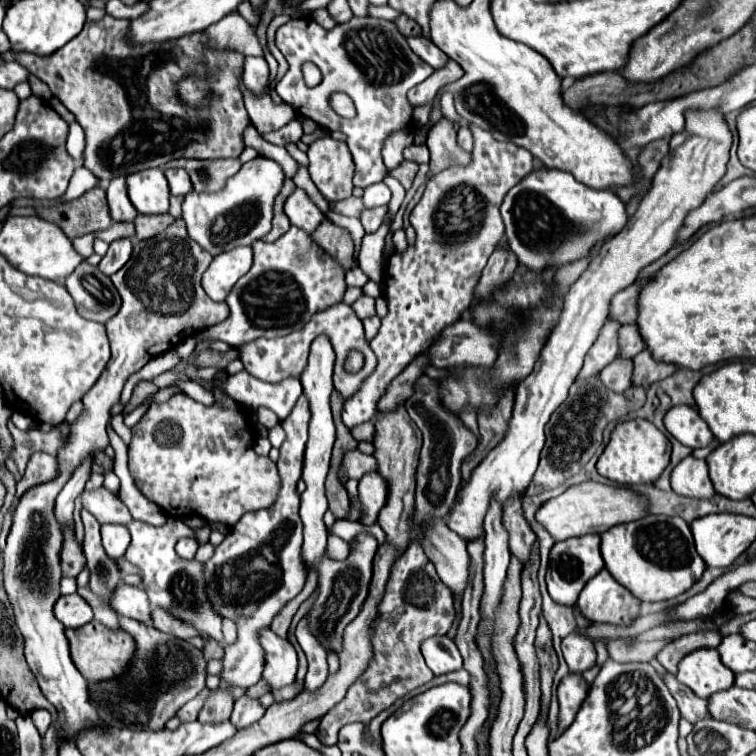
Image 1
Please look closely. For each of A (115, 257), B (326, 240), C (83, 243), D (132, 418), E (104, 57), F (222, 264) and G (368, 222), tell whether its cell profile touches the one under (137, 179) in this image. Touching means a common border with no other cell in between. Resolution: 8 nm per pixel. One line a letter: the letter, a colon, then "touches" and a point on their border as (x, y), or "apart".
A: apart
B: apart
C: apart
D: apart
E: touches (143, 169)
F: apart
G: apart

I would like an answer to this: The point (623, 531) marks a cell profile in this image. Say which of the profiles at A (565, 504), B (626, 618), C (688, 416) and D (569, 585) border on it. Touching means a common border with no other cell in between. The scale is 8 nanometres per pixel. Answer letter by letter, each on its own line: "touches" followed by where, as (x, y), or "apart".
A: touches (623, 523)
B: touches (624, 586)
C: apart
D: touches (600, 552)

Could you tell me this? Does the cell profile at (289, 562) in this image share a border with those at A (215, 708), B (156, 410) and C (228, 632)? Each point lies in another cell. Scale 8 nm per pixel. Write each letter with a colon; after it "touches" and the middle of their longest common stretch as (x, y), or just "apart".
A: touches (226, 686)
B: touches (271, 504)
C: touches (235, 629)

